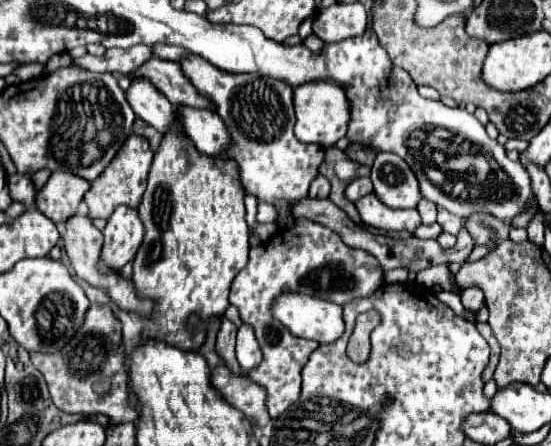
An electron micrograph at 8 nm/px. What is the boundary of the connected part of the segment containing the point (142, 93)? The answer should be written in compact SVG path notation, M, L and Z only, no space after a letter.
M144 76L132 78L130 88L126 92L126 100L138 118L142 118L160 132L164 132L170 122L174 122L174 106Z

